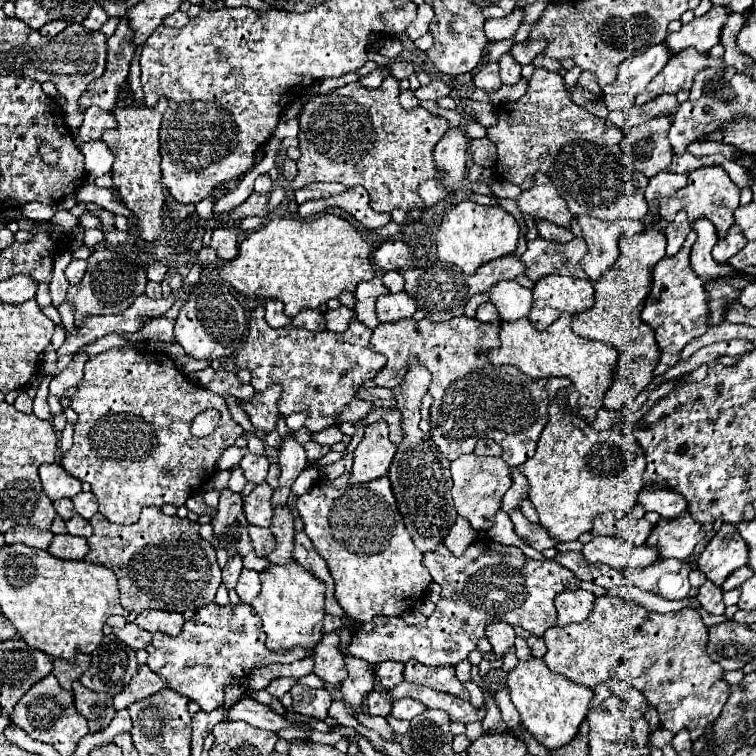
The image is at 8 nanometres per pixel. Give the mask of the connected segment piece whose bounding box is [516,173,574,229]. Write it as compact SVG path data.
M538 173L534 179L534 187L522 191L522 195L516 199L520 211L524 215L532 215L534 219L548 219L560 227L570 229L574 215L568 211L566 201L560 197L550 177Z

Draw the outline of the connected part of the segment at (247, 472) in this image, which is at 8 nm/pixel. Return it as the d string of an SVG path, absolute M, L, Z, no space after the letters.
M248 453L240 463L240 467L244 469L244 477L252 485L258 485L258 483L262 483L266 479L268 465L270 465L268 457L260 457L260 455L252 455L252 453Z

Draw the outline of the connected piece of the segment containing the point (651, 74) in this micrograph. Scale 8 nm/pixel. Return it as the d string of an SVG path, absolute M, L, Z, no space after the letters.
M654 45L650 47L646 53L640 53L624 63L620 63L618 67L618 75L616 81L604 87L606 95L640 95L648 83L658 75L658 71L662 71L662 67L666 65L666 61L670 59L670 53L666 49L666 45Z

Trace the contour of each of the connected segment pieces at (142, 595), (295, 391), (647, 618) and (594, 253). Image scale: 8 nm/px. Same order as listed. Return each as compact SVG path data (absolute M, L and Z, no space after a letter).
M146 507L140 513L140 519L134 525L116 525L106 521L100 513L90 519L94 533L88 539L90 551L84 561L94 565L104 565L112 569L120 585L120 603L126 611L142 613L144 609L162 609L162 611L198 611L200 607L214 601L216 589L222 583L220 567L216 563L216 553L212 545L200 537L200 525L190 519L168 517L158 507Z
M258 305L252 313L248 325L248 339L242 353L236 357L238 369L250 369L250 385L256 391L266 389L272 383L284 387L278 401L280 415L288 417L298 411L306 411L304 427L312 433L332 427L336 415L354 399L354 393L364 385L364 381L374 379L378 369L386 365L386 357L370 349L372 329L354 319L344 333L310 333L306 329L286 325L272 329L264 319L264 307Z
M598 597L594 601L594 607L586 621L582 623L572 623L566 627L552 627L544 633L544 643L548 647L544 655L544 663L548 665L550 671L562 673L566 679L574 683L582 683L586 687L592 687L606 681L606 679L624 679L630 685L634 685L646 701L658 709L660 713L660 723L664 729L670 729L678 733L680 729L688 729L692 739L696 741L700 735L704 735L706 727L712 725L724 703L728 701L730 687L728 683L722 681L724 669L710 661L706 655L706 637L708 629L702 623L702 617L698 611L692 609L682 609L674 613L654 613L644 609L642 605L636 605L632 601L626 601L622 597Z
M580 215L578 225L582 227L584 241L588 247L588 253L584 255L580 265L590 281L596 281L598 275L602 275L610 269L610 265L614 265L620 253L620 239L624 235L634 235L646 229L644 221L638 219L602 221L590 215Z

